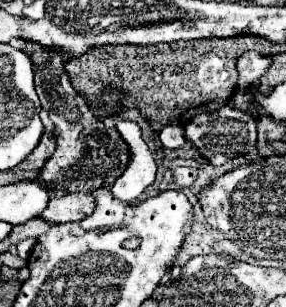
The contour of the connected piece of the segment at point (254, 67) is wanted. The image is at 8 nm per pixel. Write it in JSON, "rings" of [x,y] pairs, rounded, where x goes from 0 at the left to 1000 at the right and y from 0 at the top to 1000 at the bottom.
{"rings":[[[888,166],[853,173],[832,192],[832,212],[825,212],[825,225],[832,225],[832,283],[881,277],[909,244],[930,238],[937,218],[944,218],[944,186],[902,179]]]}

